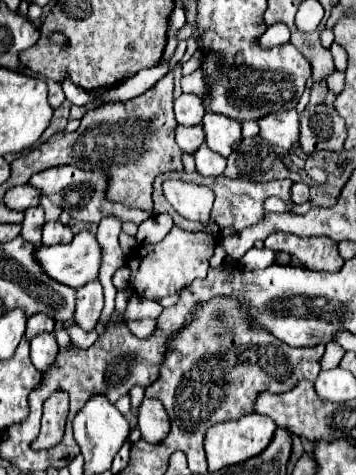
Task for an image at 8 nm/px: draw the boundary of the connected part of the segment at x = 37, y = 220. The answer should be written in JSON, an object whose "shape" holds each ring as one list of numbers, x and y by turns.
{"shape":[[37,206,37,208,29,208,25,212,25,220,21,224,21,238,27,240,29,244,35,244,35,248,41,246,41,230,43,230,43,208]]}

